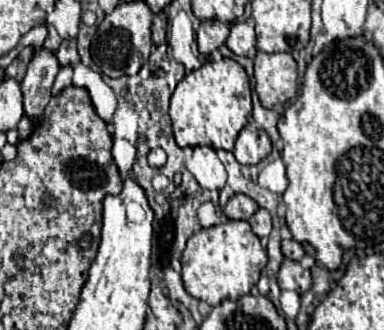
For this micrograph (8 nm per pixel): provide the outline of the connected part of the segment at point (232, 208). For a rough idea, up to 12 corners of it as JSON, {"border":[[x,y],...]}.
{"border":[[237,194],[223,212],[229,220],[249,220],[257,202]]}

